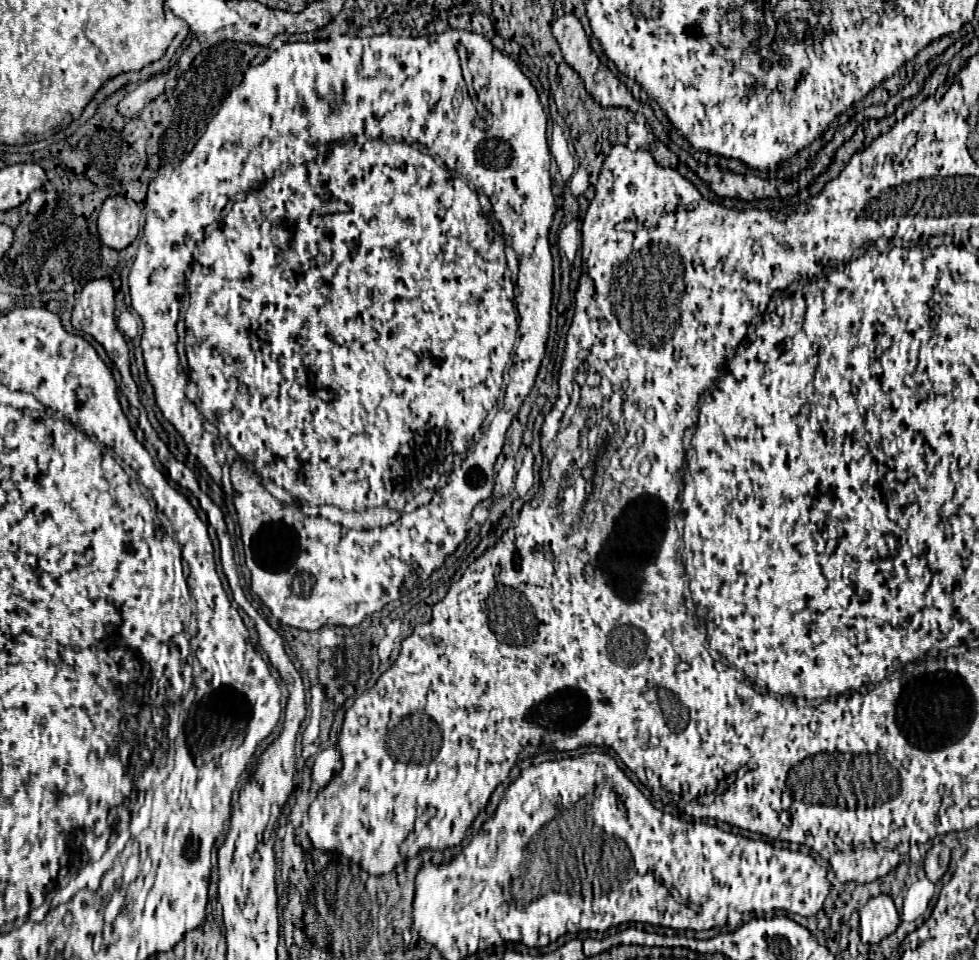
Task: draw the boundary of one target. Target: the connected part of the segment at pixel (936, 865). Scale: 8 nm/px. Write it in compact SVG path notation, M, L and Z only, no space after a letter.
M933 844L933 848L925 856L925 874L931 882L937 882L943 878L943 874L949 868L949 854L951 850L943 844Z

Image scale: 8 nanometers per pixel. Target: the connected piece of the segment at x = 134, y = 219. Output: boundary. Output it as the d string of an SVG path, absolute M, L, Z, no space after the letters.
M121 194L109 196L97 218L101 242L115 250L127 248L139 234L139 214L139 206L133 200Z

